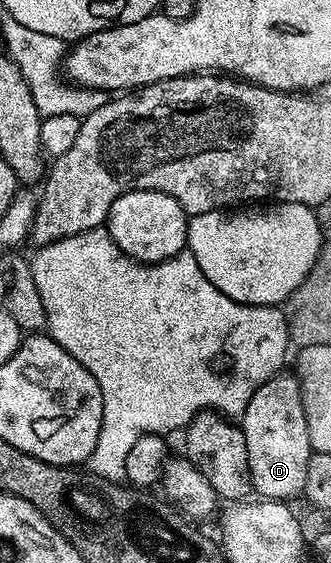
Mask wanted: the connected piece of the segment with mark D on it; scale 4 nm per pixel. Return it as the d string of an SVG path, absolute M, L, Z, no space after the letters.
M280 373L265 381L265 385L261 385L257 393L253 393L245 413L241 416L241 426L245 437L245 449L249 453L249 473L254 494L264 500L280 501L291 501L294 495L302 496L305 469L308 468L312 450L303 417L303 406L299 400L299 385L294 374Z

